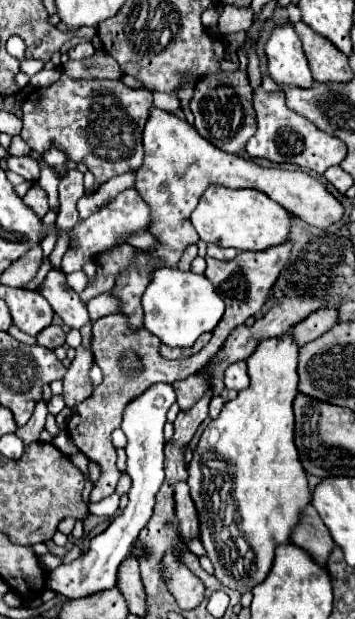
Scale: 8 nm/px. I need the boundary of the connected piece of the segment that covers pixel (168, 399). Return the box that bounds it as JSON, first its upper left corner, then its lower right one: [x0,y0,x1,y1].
[48,383,176,599]

